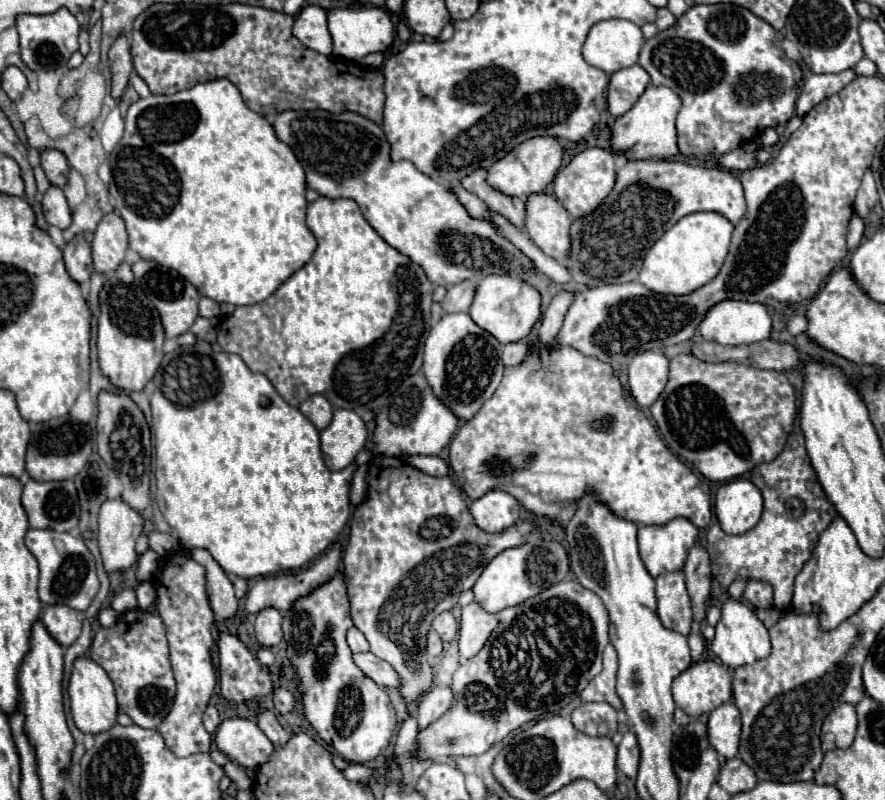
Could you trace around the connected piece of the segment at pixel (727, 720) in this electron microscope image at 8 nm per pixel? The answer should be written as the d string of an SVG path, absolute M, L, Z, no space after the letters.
M723 703L709 715L709 743L727 759L737 755L741 737L741 711L735 703Z

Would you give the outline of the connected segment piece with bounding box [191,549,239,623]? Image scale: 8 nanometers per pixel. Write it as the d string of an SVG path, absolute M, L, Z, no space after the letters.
M193 549L191 557L199 561L207 569L207 595L209 595L209 605L219 623L235 617L239 601L233 593L233 585L227 577L227 573L219 567L219 563L211 557L207 549Z

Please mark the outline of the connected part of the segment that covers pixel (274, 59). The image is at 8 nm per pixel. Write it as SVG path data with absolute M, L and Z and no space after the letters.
M153 3L133 23L131 55L135 53L135 71L147 83L153 95L173 95L197 83L229 79L239 89L247 107L263 117L273 117L287 109L325 109L329 113L359 113L381 125L385 105L383 71L367 67L353 69L341 63L337 57L315 53L313 49L301 45L295 37L291 41L291 27L291 15L253 5L227 3L209 7L199 3Z

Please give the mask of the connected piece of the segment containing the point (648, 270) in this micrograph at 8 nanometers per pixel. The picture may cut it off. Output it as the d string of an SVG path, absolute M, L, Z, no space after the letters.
M691 213L691 217L683 217L683 221L677 221L649 251L643 261L643 267L639 271L639 281L663 295L687 295L695 289L703 287L715 273L719 273L729 241L731 241L733 225L719 217L719 213Z

